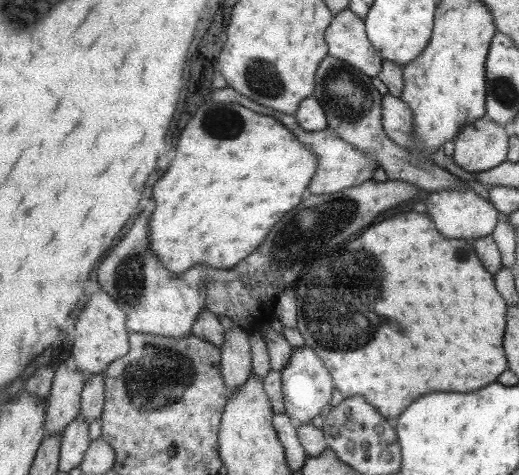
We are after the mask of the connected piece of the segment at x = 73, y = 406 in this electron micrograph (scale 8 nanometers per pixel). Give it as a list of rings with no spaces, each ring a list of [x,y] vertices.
[[[70,360],[55,371],[47,401],[46,425],[48,435],[60,434],[80,414],[83,387],[87,376]]]

